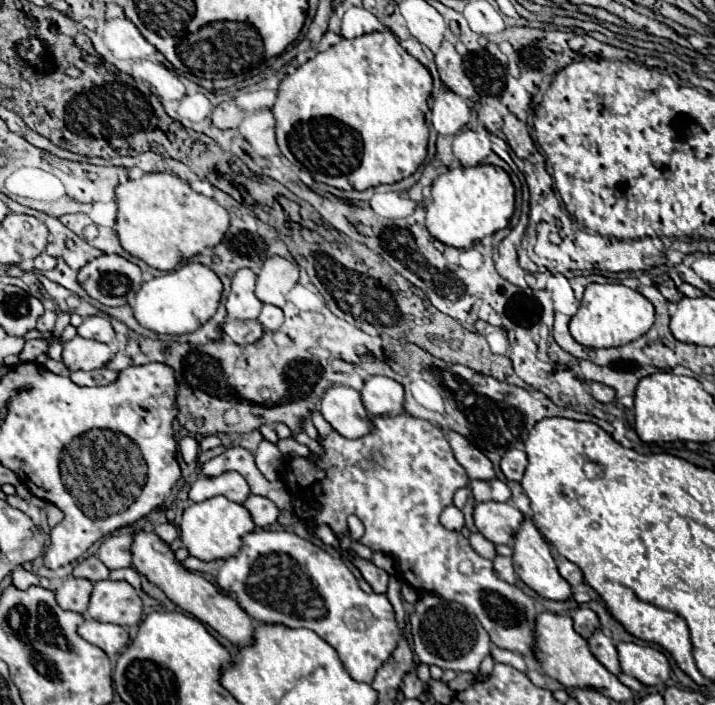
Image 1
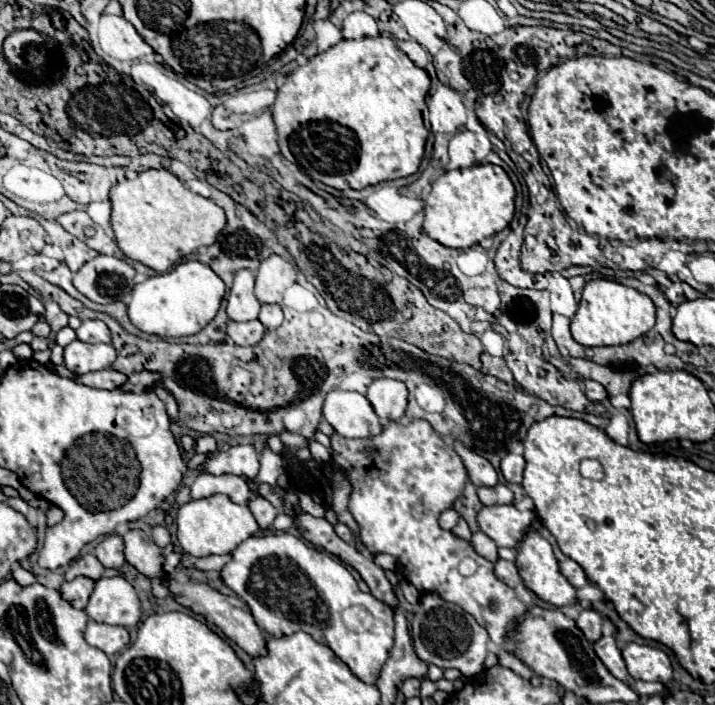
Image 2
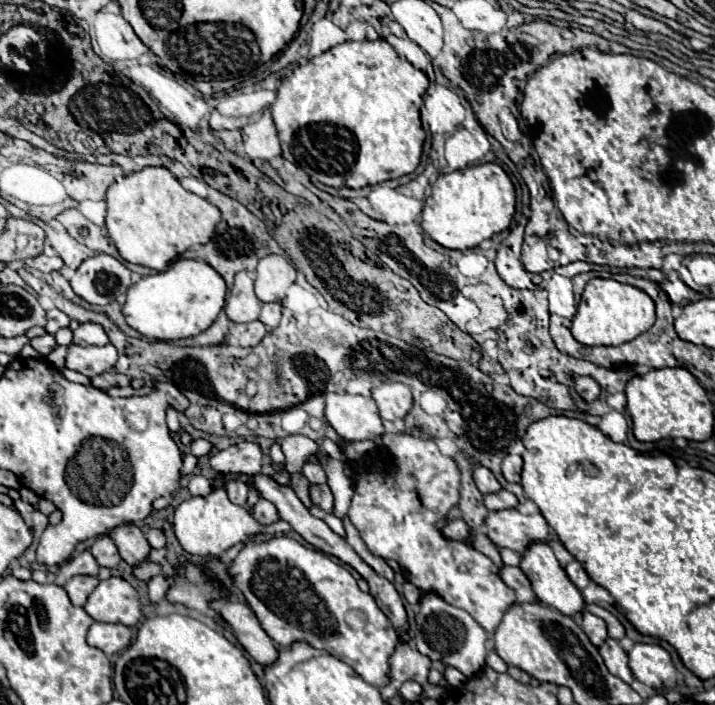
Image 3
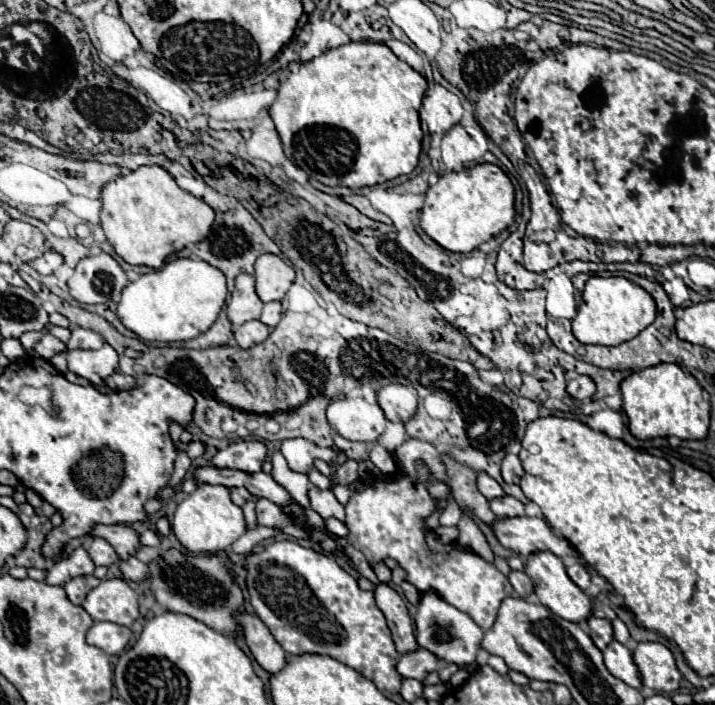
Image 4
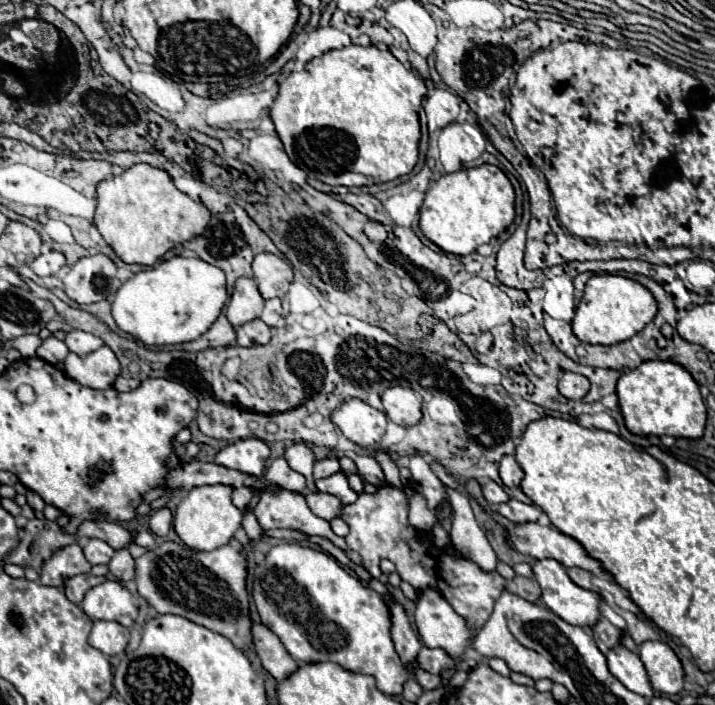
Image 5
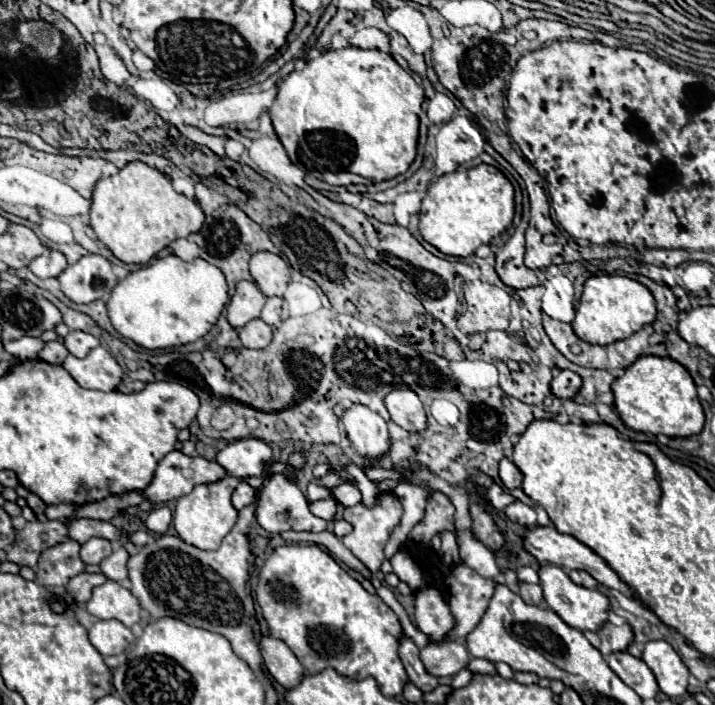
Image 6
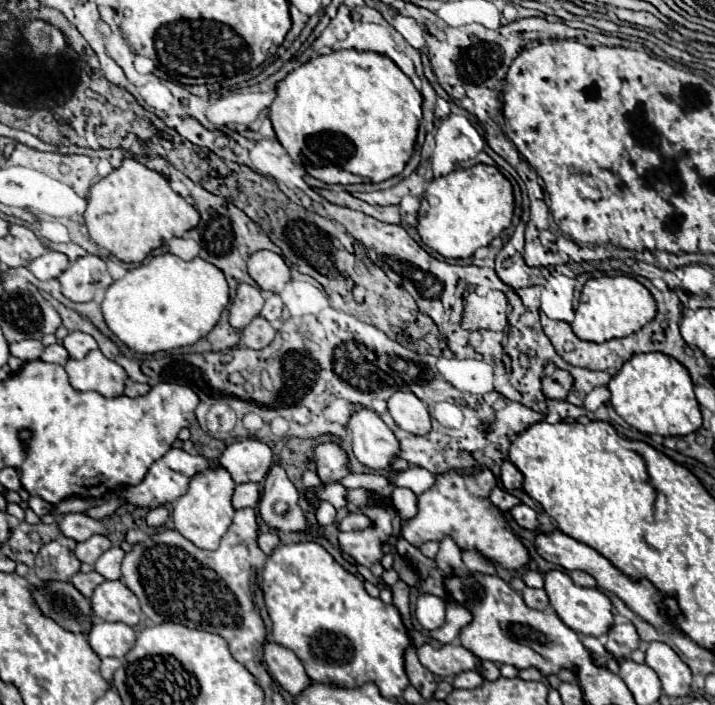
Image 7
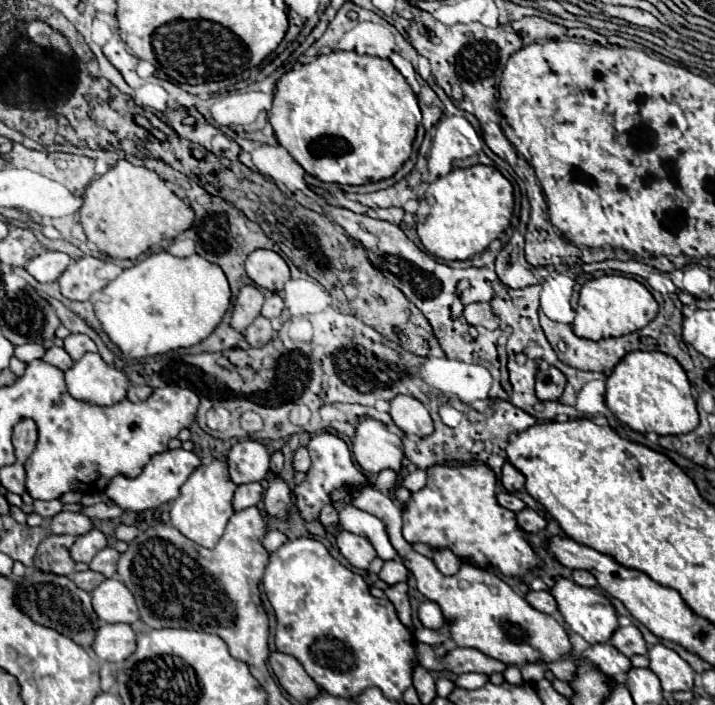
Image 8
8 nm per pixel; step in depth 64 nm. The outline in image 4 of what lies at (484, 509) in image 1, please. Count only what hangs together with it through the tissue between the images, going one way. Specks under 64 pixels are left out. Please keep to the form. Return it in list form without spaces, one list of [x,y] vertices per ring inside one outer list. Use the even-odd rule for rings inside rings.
[[[498,516],[492,524],[492,532],[496,540],[522,556],[530,556],[532,552],[550,550],[556,556],[574,556],[580,558],[578,552],[564,540],[558,538],[544,518],[528,518],[528,516]]]

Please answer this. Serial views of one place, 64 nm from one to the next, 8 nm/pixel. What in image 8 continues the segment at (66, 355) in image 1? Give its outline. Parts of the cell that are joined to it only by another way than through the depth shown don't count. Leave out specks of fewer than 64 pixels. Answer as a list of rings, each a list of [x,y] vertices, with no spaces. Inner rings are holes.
[[[98,352],[84,354],[66,372],[66,386],[74,398],[102,406],[124,400],[128,384],[126,374],[106,364]]]

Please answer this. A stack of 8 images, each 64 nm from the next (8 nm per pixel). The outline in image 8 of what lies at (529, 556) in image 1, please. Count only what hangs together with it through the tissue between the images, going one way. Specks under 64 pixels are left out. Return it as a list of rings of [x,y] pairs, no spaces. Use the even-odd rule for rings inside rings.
[[[558,576],[554,580],[554,584],[550,586],[550,592],[552,596],[556,598],[556,604],[558,604],[558,610],[560,614],[564,616],[564,622],[566,626],[580,634],[586,642],[590,644],[596,644],[596,642],[606,642],[612,632],[618,628],[618,618],[616,618],[616,612],[610,604],[610,600],[604,596],[604,594],[596,594],[592,588],[584,588],[584,586],[576,586],[576,582],[564,578],[564,576]]]

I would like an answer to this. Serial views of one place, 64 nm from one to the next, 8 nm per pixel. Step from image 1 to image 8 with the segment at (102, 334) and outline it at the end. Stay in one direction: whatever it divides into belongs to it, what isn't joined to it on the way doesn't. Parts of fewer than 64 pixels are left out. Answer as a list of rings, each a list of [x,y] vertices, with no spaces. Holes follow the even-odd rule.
[[[70,334],[64,338],[64,350],[70,354],[70,358],[76,362],[80,360],[86,352],[96,352],[96,344],[92,342],[90,336],[84,334]]]

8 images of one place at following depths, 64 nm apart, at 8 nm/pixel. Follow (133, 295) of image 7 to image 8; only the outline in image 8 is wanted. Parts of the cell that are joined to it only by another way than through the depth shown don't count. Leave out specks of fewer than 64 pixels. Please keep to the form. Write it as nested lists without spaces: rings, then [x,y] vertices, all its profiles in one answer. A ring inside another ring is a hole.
[[[168,252],[150,254],[146,260],[124,270],[116,280],[104,288],[104,300],[96,302],[96,316],[102,322],[104,332],[128,358],[146,358],[164,354],[176,348],[190,348],[202,342],[222,320],[230,306],[230,286],[220,266],[204,260],[198,254],[188,258],[176,258]]]

